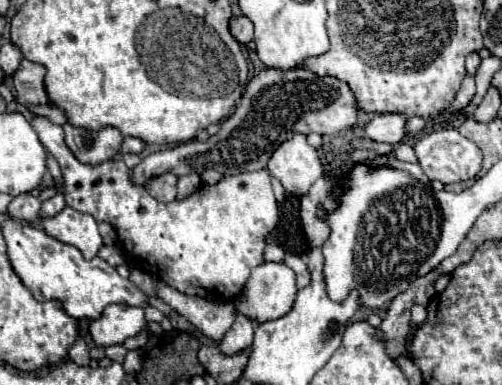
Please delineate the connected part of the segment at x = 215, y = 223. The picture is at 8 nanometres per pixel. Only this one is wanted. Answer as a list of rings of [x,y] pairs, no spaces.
[[[33,115],[31,125],[45,149],[61,165],[65,203],[71,209],[93,215],[97,221],[111,223],[119,235],[117,243],[131,265],[145,269],[147,261],[147,273],[173,289],[209,301],[231,303],[241,295],[249,271],[265,261],[265,239],[279,221],[267,169],[223,175],[219,183],[199,187],[183,201],[161,203],[145,187],[129,181],[129,167],[123,161],[111,159],[99,165],[83,165],[67,149],[61,125],[41,115]]]

